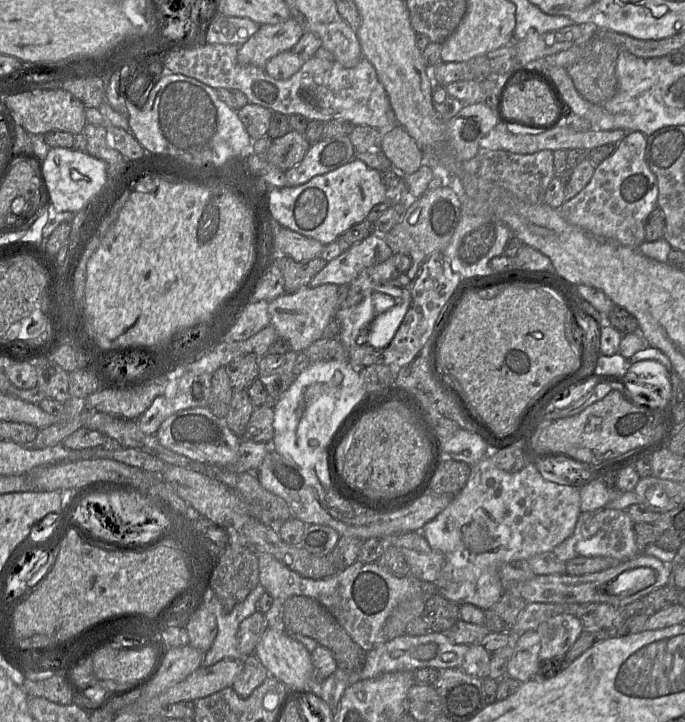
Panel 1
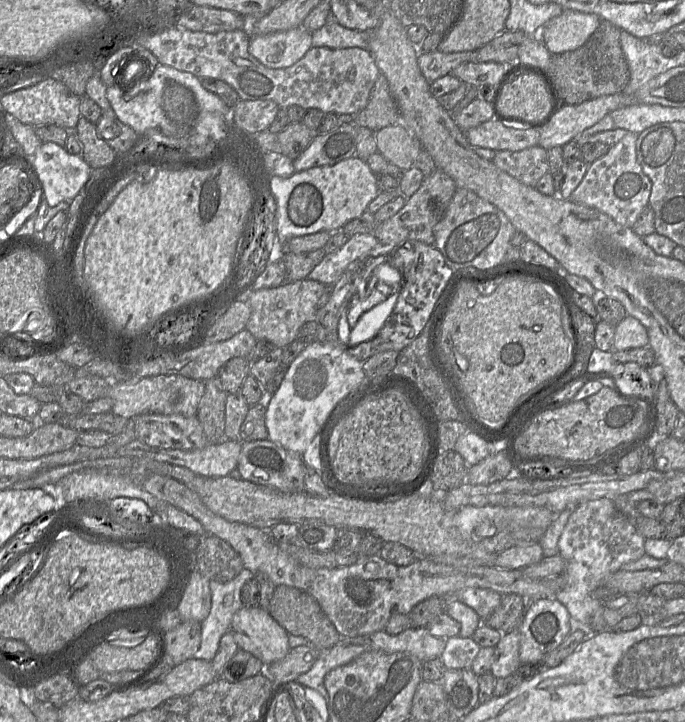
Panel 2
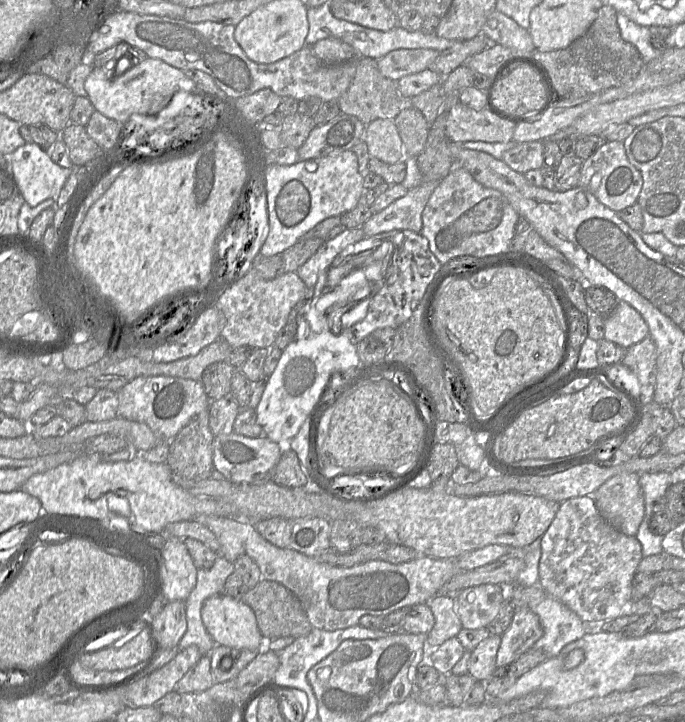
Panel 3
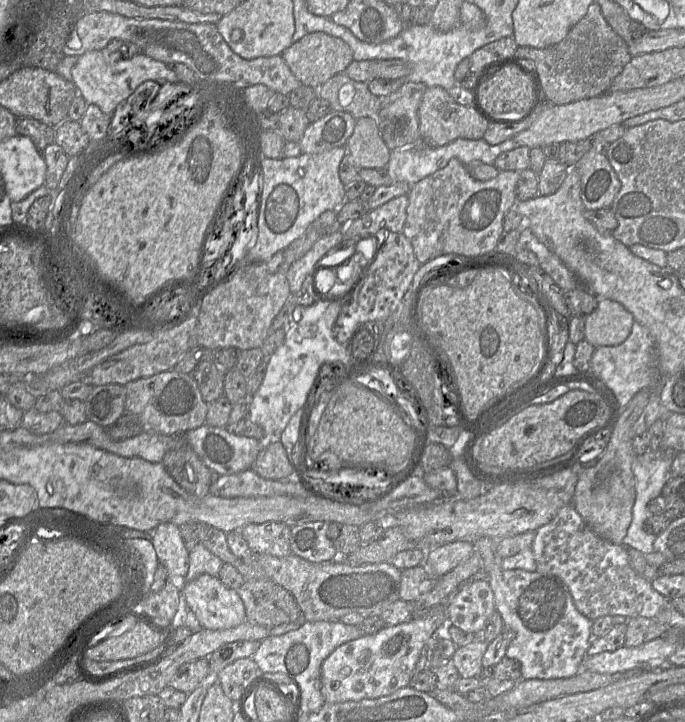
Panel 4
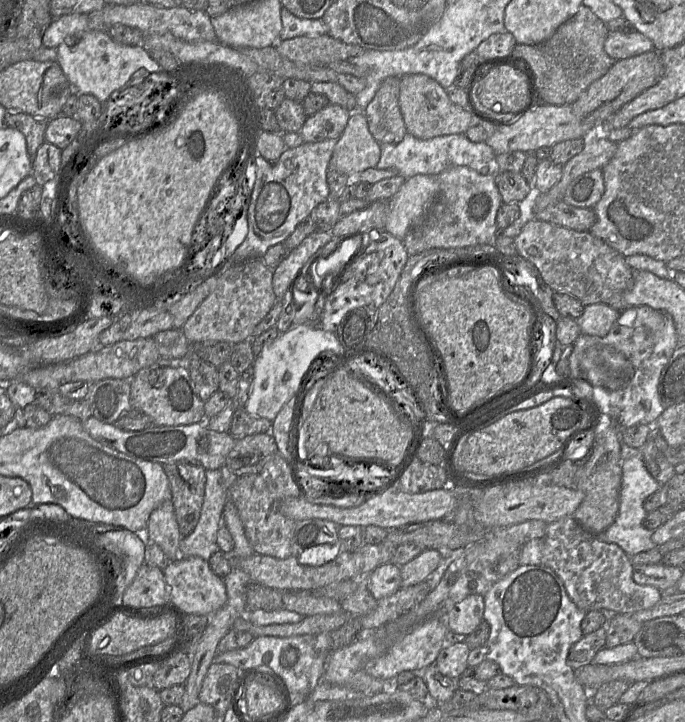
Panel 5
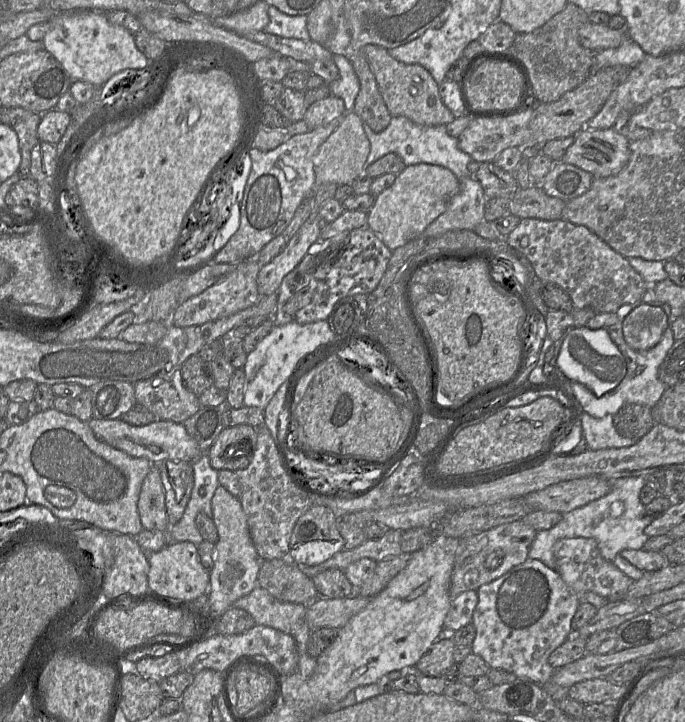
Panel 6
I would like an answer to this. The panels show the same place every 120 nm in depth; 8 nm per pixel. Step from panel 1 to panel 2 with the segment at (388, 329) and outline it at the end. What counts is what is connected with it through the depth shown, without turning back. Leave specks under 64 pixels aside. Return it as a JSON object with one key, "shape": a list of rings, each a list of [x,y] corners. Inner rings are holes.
{"shape":[[[397,292],[391,294],[386,300],[365,312],[351,328],[350,346],[371,340],[377,335],[391,315],[397,302]]]}

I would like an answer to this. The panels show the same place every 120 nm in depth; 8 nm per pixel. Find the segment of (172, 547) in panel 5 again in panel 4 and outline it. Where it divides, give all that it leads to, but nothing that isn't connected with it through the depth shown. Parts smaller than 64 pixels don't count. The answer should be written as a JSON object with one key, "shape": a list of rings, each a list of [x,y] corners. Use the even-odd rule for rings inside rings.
{"shape":[[[166,522],[158,525],[152,531],[143,531],[151,534],[151,543],[156,552],[159,564],[165,567],[171,580],[181,583],[189,567],[189,551],[186,549],[180,527]]]}

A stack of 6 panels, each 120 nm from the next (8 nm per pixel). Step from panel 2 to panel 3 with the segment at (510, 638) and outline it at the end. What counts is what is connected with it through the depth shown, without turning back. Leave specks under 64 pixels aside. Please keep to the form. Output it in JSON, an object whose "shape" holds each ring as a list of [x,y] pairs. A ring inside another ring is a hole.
{"shape":[[[490,635],[470,653],[468,675],[477,681],[489,681],[495,670],[496,656],[501,644],[501,636]]]}

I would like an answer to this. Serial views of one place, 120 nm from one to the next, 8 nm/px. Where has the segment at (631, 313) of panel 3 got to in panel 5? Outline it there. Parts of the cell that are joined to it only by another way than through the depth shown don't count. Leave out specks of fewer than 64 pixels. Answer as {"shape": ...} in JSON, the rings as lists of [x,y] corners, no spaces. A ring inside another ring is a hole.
{"shape":[[[605,303],[584,306],[582,315],[576,319],[581,333],[604,337],[620,316],[620,312]]]}

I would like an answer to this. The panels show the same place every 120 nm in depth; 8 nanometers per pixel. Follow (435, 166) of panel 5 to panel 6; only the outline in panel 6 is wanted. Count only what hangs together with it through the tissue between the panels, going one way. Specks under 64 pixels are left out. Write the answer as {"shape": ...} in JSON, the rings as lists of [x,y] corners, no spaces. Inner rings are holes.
{"shape":[[[394,116],[388,127],[382,132],[373,131],[367,123],[363,123],[371,148],[366,166],[374,163],[388,153],[399,155],[405,166],[416,164],[432,164],[452,171],[460,180],[471,177],[468,164],[472,158],[458,146],[458,139],[448,134],[446,126],[421,126],[406,117]]]}

